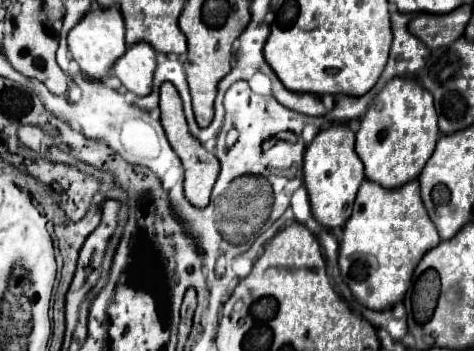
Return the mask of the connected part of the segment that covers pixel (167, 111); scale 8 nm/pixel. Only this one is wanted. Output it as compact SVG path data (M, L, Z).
M168 81L160 87L160 121L162 121L162 127L166 131L166 137L172 145L172 149L176 151L176 155L180 157L182 165L184 165L184 173L186 173L186 179L184 179L184 195L186 199L196 205L196 207L206 207L208 205L208 199L210 199L210 193L212 193L212 187L216 183L216 177L218 177L218 171L220 171L220 163L216 159L214 153L206 151L204 145L190 137L190 131L188 131L188 125L186 125L186 117L184 117L184 111L182 111L182 99L178 95L178 91L174 89L174 85L170 85Z

